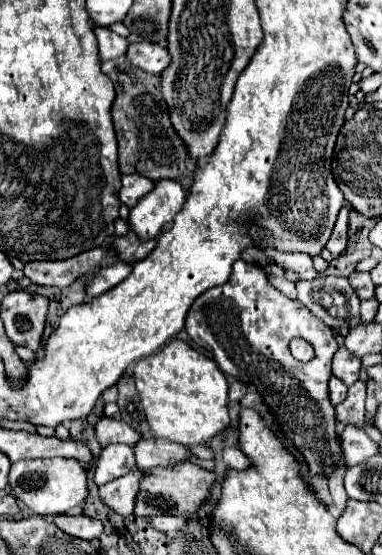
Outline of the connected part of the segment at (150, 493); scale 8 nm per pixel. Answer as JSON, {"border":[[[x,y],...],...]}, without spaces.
{"border":[[[175,464],[175,468],[151,468],[143,472],[143,480],[139,482],[139,496],[135,500],[135,516],[159,516],[159,514],[171,514],[171,516],[187,516],[193,514],[195,508],[205,500],[209,494],[209,486],[213,482],[213,474],[191,464]]]}

